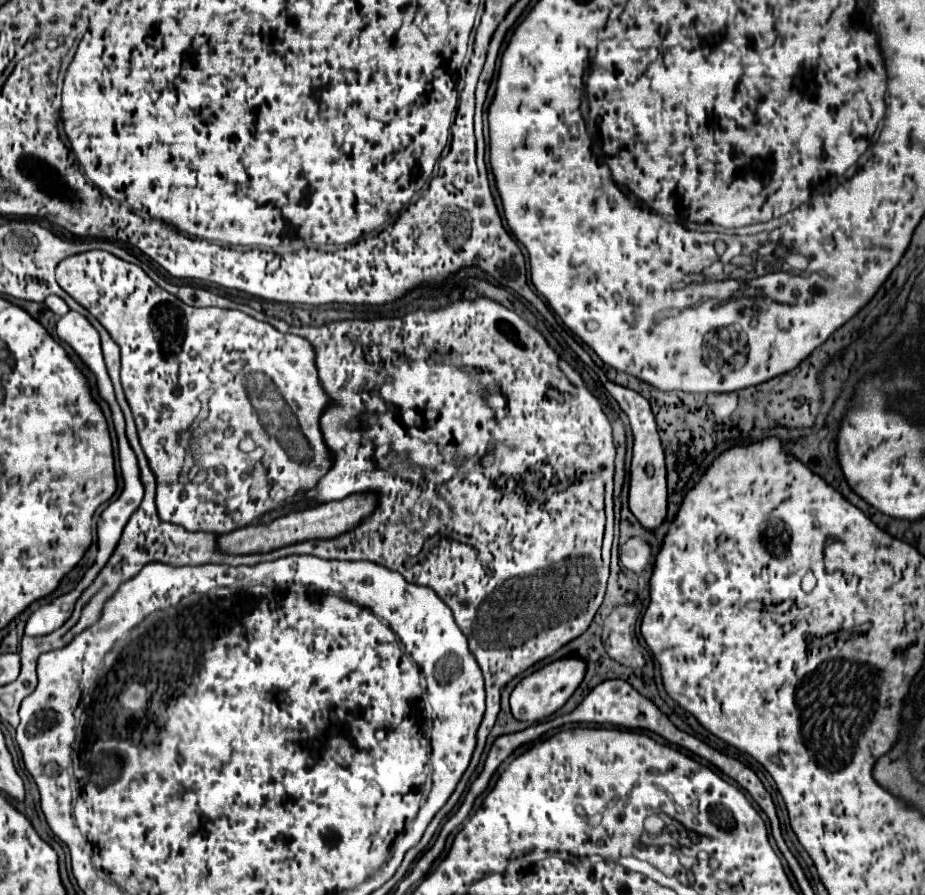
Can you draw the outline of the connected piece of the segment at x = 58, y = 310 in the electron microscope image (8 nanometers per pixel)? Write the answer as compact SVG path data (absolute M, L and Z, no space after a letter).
M48 296L46 298L46 302L44 302L54 314L58 314L58 316L64 316L66 312L68 312L68 306L66 306L66 302L62 300L62 298L58 298L58 296Z

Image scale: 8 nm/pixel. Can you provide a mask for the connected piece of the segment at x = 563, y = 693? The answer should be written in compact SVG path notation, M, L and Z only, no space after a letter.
M562 658L556 662L546 664L544 668L524 676L518 686L514 688L512 696L510 696L510 706L512 706L512 716L516 720L524 720L524 722L542 722L548 716L552 716L556 710L560 710L566 700L574 694L574 690L578 688L578 684L582 682L586 672L586 664L580 658Z

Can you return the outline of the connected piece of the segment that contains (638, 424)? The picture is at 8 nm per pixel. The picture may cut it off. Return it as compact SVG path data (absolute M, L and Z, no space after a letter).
M583 347L580 358L582 358L582 362L596 372L600 382L606 386L606 390L612 394L612 398L620 404L620 408L626 412L626 416L630 420L630 426L632 426L632 432L634 432L634 458L632 458L632 480L630 480L630 498L628 498L628 502L630 502L630 510L638 518L638 522L646 530L654 532L666 520L666 514L668 514L668 490L666 490L664 450L662 450L662 444L660 444L660 438L658 438L658 432L656 432L656 420L654 420L654 414L650 410L650 404L638 392L610 382L606 378L605 372L600 370Z

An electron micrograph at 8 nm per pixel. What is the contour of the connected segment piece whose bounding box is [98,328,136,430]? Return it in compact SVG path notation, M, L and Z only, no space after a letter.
M98 328L98 334L102 338L102 350L104 350L104 360L106 360L106 366L108 366L108 374L112 378L112 384L114 384L114 390L116 390L116 400L124 412L124 418L126 418L126 430L136 430L134 426L134 418L132 418L132 412L124 400L124 392L122 392L122 384L120 384L120 348L118 344L110 338L110 334L104 330L104 328Z

